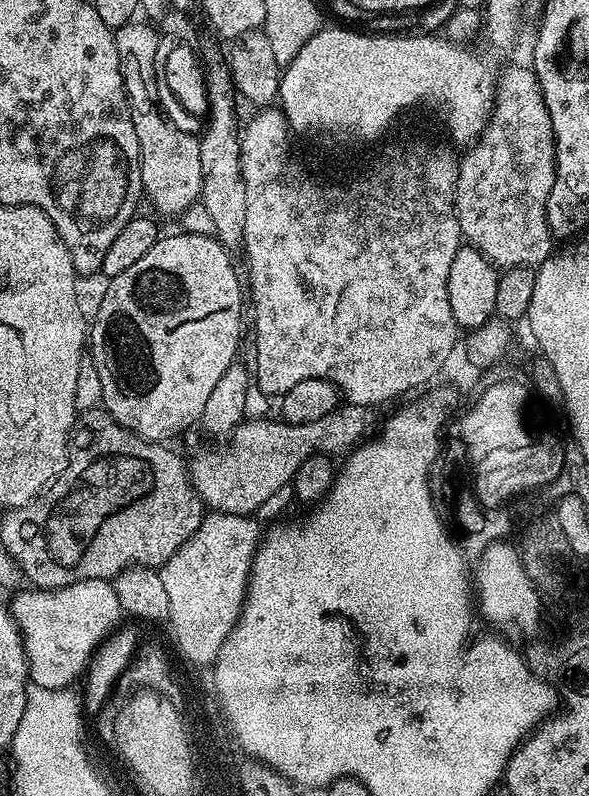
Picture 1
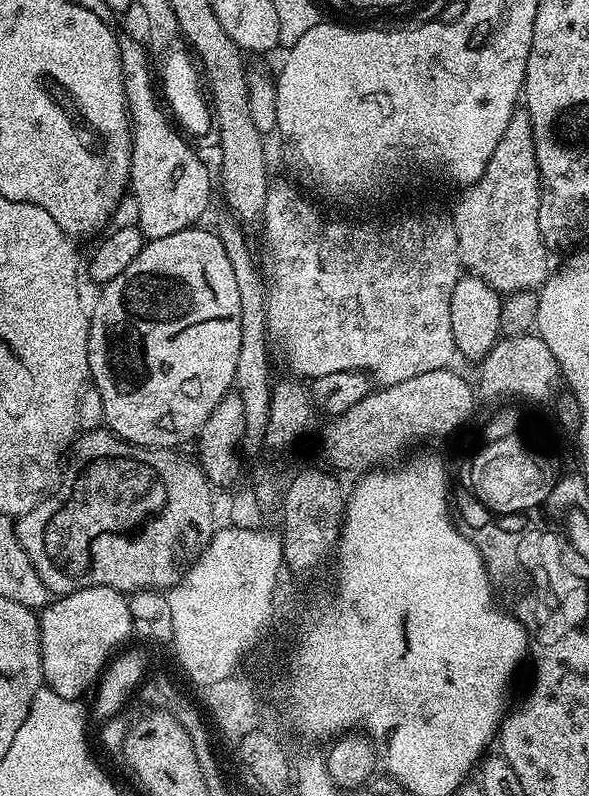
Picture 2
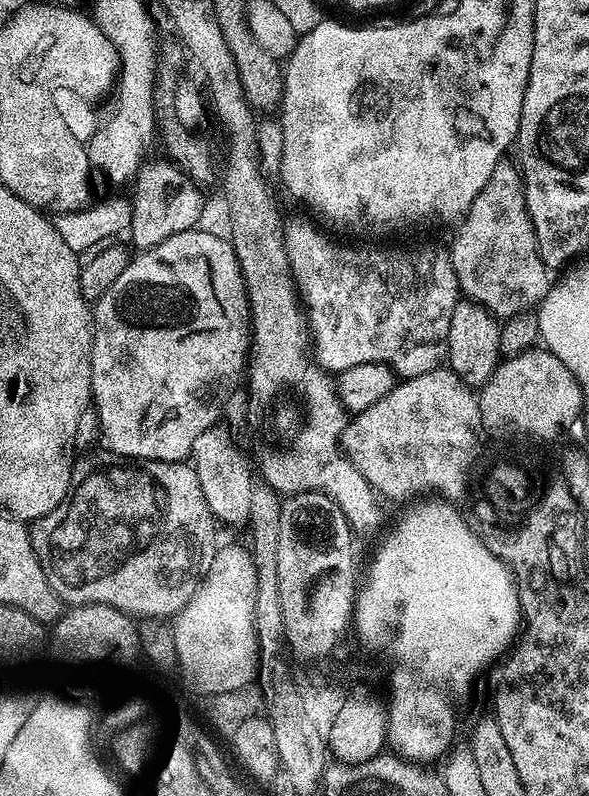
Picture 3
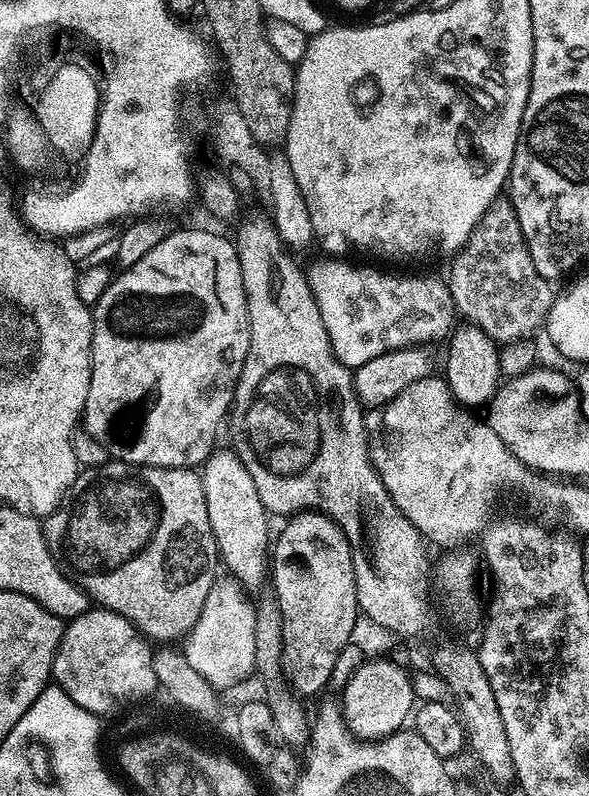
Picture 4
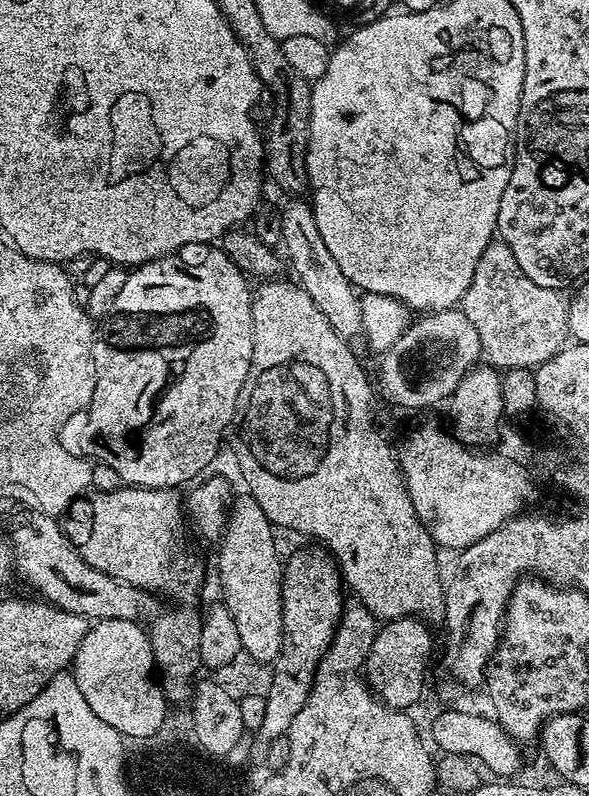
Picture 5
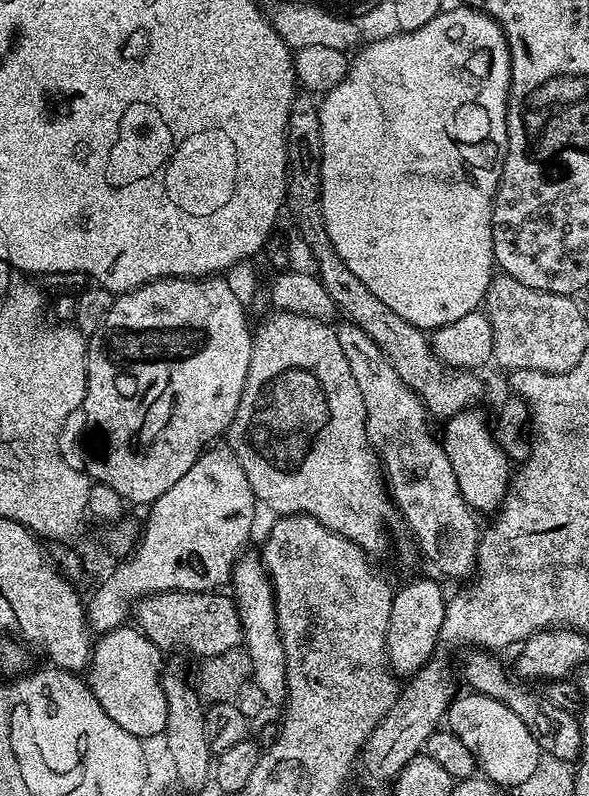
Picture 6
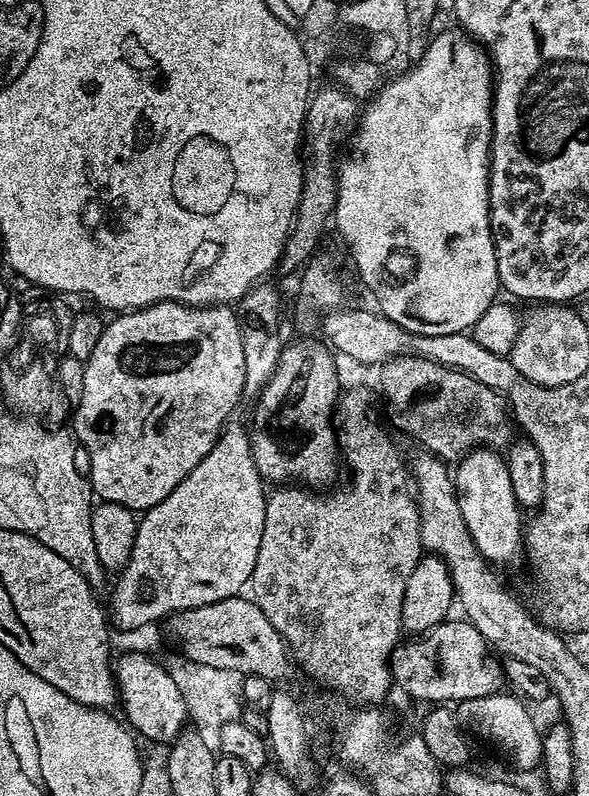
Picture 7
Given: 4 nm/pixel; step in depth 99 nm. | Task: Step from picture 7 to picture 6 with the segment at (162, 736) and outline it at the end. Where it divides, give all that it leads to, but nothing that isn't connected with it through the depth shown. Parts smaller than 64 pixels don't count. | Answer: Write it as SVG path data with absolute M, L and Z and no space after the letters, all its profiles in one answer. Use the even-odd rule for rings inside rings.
M135 626L116 628L99 638L101 640L93 643L92 657L86 669L86 683L94 698L98 698L98 706L130 734L143 738L163 733L167 712L160 678L166 665L160 648Z

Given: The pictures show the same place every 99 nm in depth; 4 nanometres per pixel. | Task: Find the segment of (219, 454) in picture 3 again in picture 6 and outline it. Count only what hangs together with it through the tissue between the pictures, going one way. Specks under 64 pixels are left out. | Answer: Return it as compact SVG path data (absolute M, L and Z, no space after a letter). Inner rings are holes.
M244 554L236 563L230 579L230 596L235 601L243 632L243 651L249 658L250 679L266 694L269 705L283 705L288 698L288 655L276 621L276 599L272 593L272 578L259 555Z

